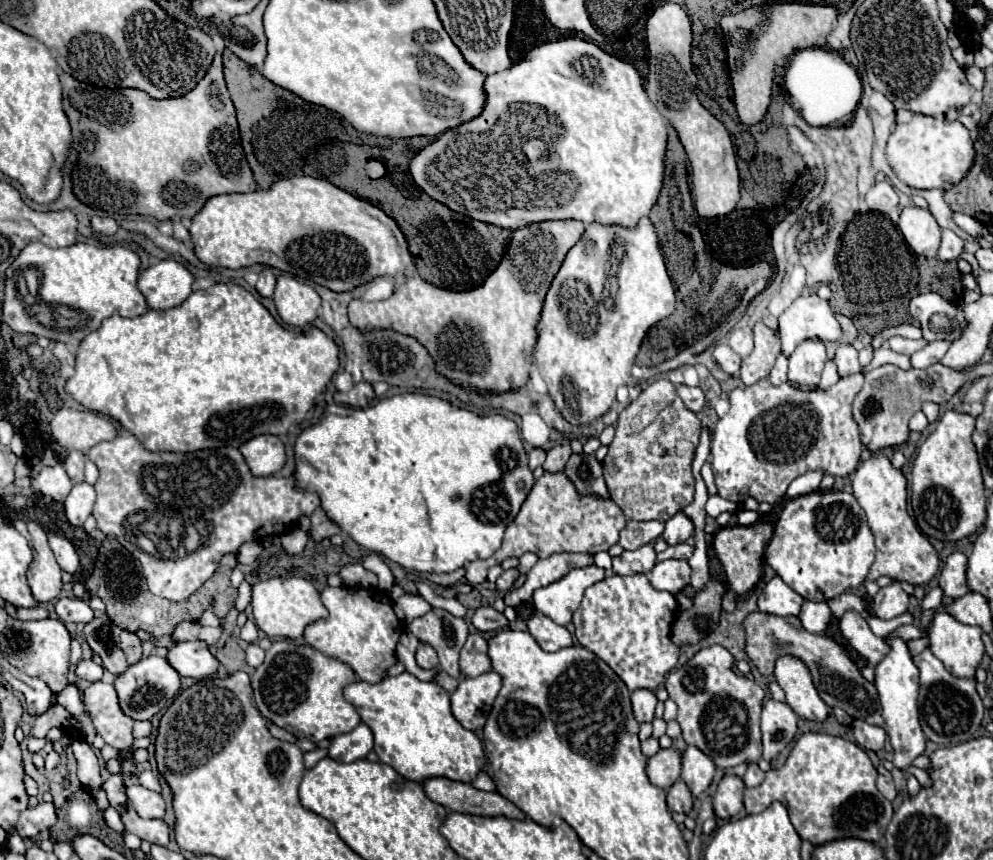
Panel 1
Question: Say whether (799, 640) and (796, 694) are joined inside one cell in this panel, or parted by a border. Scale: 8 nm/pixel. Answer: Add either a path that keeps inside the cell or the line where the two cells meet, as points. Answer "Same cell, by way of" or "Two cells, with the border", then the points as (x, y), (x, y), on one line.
Two cells, with the border (772, 678), (775, 664), (779, 658), (788, 655), (798, 658), (809, 669), (813, 684), (823, 702), (834, 711)

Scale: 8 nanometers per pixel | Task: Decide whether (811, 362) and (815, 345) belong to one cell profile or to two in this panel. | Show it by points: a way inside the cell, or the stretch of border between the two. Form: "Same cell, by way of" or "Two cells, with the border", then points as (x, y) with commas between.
Same cell, by way of (811, 354)

